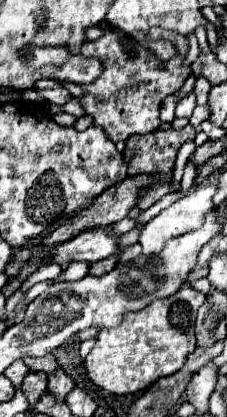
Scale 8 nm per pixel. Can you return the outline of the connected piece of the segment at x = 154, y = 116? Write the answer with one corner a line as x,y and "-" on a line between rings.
152,28
150,38
166,38
174,42
174,46
178,48
178,56
168,62
160,62
146,48
122,42
122,34
118,30
106,30
100,40
82,46
82,56
96,56
98,60
102,60
104,72
92,84
84,86
84,96
80,100
86,114
94,118
94,126
104,128
112,142
128,140
132,134
154,132
160,126
158,114
162,100
172,92
180,90
190,74
190,68
182,66
182,60
188,50
188,38
162,28

